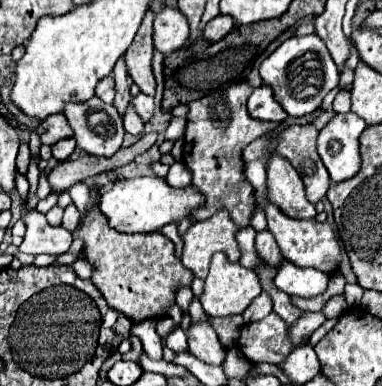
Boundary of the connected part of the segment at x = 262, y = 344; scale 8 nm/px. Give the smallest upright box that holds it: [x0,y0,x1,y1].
[237,312,295,366]

